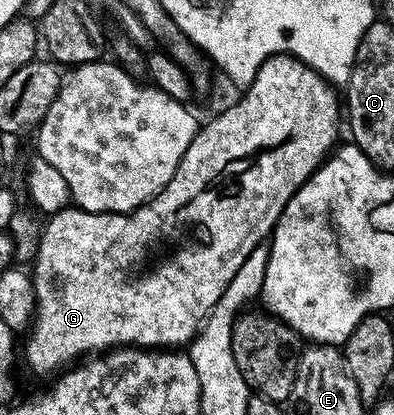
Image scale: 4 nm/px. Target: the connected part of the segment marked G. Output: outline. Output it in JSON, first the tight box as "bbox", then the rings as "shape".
{"bbox":[22,56,342,376],"shape":[[[271,56],[262,62],[258,74],[254,74],[254,82],[243,89],[240,101],[225,113],[211,117],[208,125],[201,127],[190,142],[186,154],[182,154],[182,162],[178,162],[178,170],[174,170],[174,178],[166,182],[166,186],[157,196],[141,208],[132,212],[86,212],[82,208],[69,206],[60,212],[53,212],[47,217],[48,225],[43,225],[36,246],[36,258],[30,265],[32,289],[36,295],[36,311],[27,333],[28,341],[23,341],[22,356],[28,359],[28,364],[44,376],[47,372],[56,374],[65,366],[87,357],[89,354],[100,354],[121,346],[135,346],[145,350],[176,350],[187,345],[195,338],[209,312],[216,307],[222,294],[228,288],[228,283],[238,274],[238,266],[246,262],[250,250],[254,246],[265,243],[272,235],[282,210],[290,202],[290,198],[305,182],[316,173],[316,169],[328,159],[330,153],[337,147],[336,123],[342,120],[342,104],[336,101],[337,89],[329,84],[324,77],[317,74],[308,64],[296,60],[293,56]]]}

